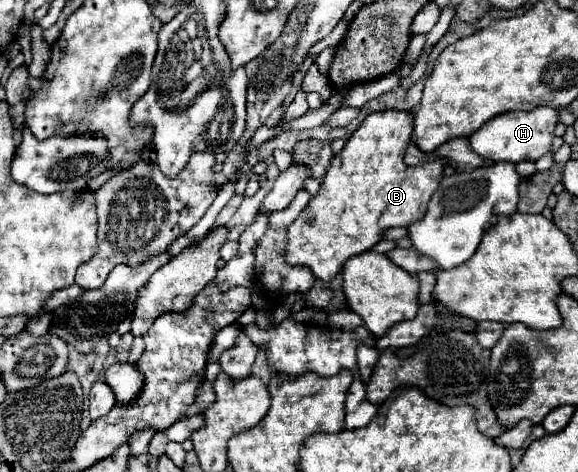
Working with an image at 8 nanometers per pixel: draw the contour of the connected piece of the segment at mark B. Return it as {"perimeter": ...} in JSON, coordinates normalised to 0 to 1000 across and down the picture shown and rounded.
{"perimeter":[[[701,235],[642,239],[625,261],[625,269],[597,303],[593,320],[576,333],[555,383],[552,409],[535,426],[535,434],[521,447],[521,456],[500,477],[497,528],[493,528],[493,553],[500,561],[524,561],[538,570],[538,578],[548,591],[573,595],[607,540],[621,540],[645,528],[663,506],[663,494],[670,485],[708,481],[711,472],[725,468],[735,456],[739,430],[753,409],[766,375],[766,354],[773,345],[746,341],[746,345],[725,345],[718,354],[704,354],[697,345],[697,328],[704,303],[711,299],[711,278],[715,278],[715,244]]]}

